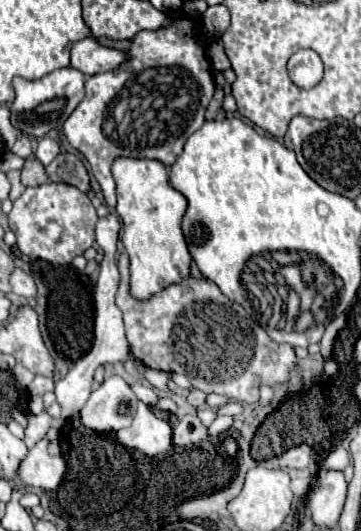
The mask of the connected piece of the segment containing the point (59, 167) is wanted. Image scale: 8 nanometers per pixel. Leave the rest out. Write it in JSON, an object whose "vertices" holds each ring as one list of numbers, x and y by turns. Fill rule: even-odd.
{"vertices":[[61,152,47,168,47,176,51,182,59,182,59,184,69,184,75,186,83,192,89,190,89,176,87,170,83,166,83,162,69,152]]}

